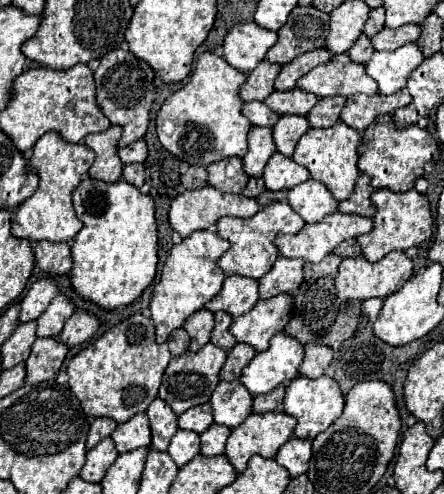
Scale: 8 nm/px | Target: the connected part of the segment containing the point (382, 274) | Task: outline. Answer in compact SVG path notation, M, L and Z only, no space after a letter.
M390 252L374 264L368 262L364 256L344 258L334 282L336 282L340 302L356 302L356 300L362 302L362 300L368 300L374 296L378 296L378 298L390 296L392 292L400 290L410 276L412 276L412 260L404 252Z

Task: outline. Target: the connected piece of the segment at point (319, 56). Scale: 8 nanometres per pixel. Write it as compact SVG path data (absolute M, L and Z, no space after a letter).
M312 50L312 52L300 54L296 60L292 60L292 62L288 62L288 64L282 66L280 74L276 76L274 88L276 90L296 88L296 80L298 78L302 78L304 74L308 74L312 68L316 68L320 64L326 64L330 58L332 58L332 54L324 52L324 50Z

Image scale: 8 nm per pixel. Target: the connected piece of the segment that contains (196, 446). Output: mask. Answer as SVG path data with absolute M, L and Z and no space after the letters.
M178 430L172 436L168 446L168 454L178 466L184 466L186 462L190 462L198 452L200 452L200 436L188 430Z

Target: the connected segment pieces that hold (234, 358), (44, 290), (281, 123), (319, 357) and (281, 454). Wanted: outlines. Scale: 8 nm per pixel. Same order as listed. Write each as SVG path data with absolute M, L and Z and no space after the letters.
M236 344L230 352L228 358L220 370L220 380L238 380L242 368L254 358L256 350L248 344Z
M40 278L32 284L32 288L26 292L26 296L20 300L20 314L18 324L36 320L50 304L50 300L58 294L58 286L52 278Z
M280 116L280 120L272 126L272 138L276 150L284 156L292 156L300 136L308 130L308 120L304 116Z
M308 344L304 346L304 360L298 368L300 374L306 374L308 378L318 378L326 366L332 362L332 350L324 344Z
M290 438L274 456L280 466L284 466L290 472L290 478L296 478L300 474L306 474L308 462L312 456L312 442L310 440L300 440L300 438Z

